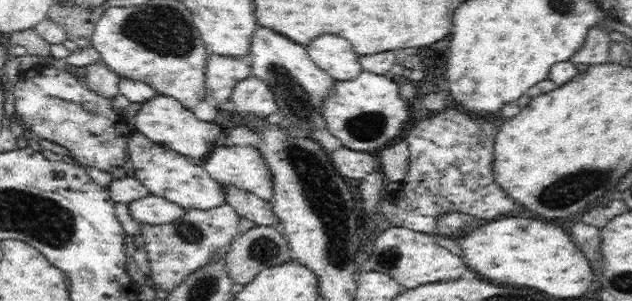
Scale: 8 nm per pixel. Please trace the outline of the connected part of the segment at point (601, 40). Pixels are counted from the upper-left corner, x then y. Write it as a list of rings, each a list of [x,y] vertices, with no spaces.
[[[590,28],[582,48],[570,57],[570,62],[579,67],[590,64],[604,64],[609,62],[608,48],[610,48],[610,36],[602,28]]]

